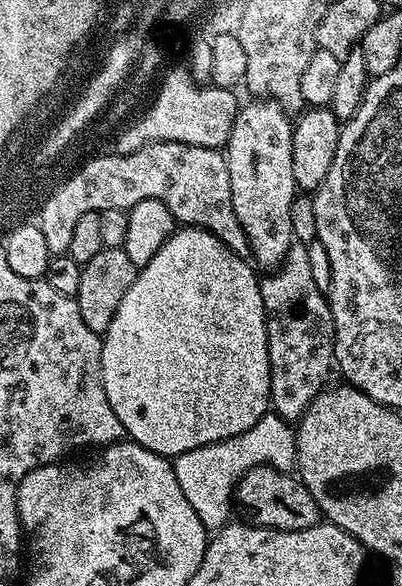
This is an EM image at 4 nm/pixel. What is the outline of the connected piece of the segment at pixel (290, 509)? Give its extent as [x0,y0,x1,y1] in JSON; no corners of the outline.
[235,464,322,530]

